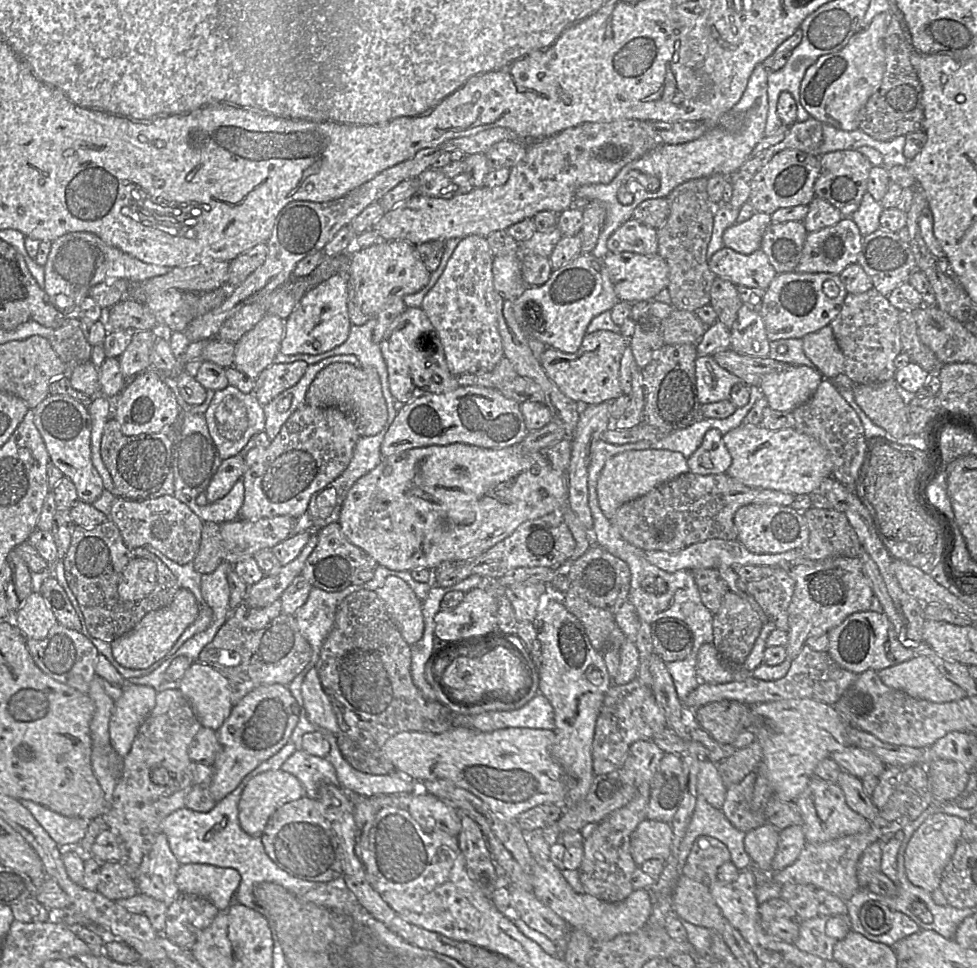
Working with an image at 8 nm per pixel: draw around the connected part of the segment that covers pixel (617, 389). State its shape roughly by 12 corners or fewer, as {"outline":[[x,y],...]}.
{"outline":[[600,330],[579,349],[547,348],[539,362],[575,402],[600,404],[623,393],[628,339]]}

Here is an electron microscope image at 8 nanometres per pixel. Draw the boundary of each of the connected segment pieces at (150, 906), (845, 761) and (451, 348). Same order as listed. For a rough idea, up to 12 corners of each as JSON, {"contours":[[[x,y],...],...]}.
{"contours":[[[139,892],[116,902],[163,933],[168,904]],[[855,746],[833,752],[841,770],[859,779],[880,777],[887,767]],[[460,239],[421,304],[455,376],[504,357],[493,258]]]}

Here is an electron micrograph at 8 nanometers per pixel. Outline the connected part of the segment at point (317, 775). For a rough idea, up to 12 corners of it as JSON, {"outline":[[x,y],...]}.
{"outline":[[295,751],[281,769],[294,775],[306,796],[322,783],[340,785],[331,762]]}

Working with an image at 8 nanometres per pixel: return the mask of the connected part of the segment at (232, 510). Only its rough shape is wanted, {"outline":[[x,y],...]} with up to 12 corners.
{"outline":[[241,479],[225,497],[194,505],[176,488],[174,497],[204,522],[239,518],[245,489]]}

